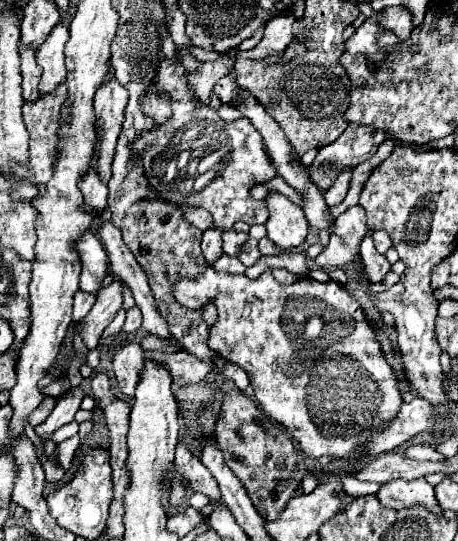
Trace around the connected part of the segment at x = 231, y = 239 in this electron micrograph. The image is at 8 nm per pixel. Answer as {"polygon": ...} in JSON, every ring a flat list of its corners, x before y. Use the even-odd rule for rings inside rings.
{"polygon":[[234,229,230,231,220,231,222,233,222,241,224,241,224,253,226,255,238,255,240,247,248,241,248,233,238,233]]}

